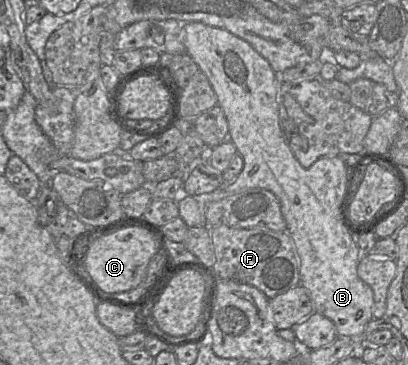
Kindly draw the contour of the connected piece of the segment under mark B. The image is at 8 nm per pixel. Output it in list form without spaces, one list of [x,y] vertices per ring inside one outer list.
[[[201,22],[184,23],[183,29],[186,53],[209,80],[217,96],[217,105],[222,109],[228,123],[228,140],[235,145],[244,162],[241,173],[233,183],[222,184],[213,192],[194,196],[199,207],[204,210],[204,219],[208,205],[230,195],[253,188],[273,193],[280,202],[286,231],[297,250],[300,285],[309,292],[314,312],[334,323],[338,337],[362,335],[367,324],[373,319],[374,297],[370,286],[357,274],[362,253],[345,220],[345,208],[354,182],[354,166],[350,170],[341,157],[322,157],[310,167],[303,167],[288,146],[280,126],[278,93],[281,81],[269,62],[248,42],[225,29]]]

